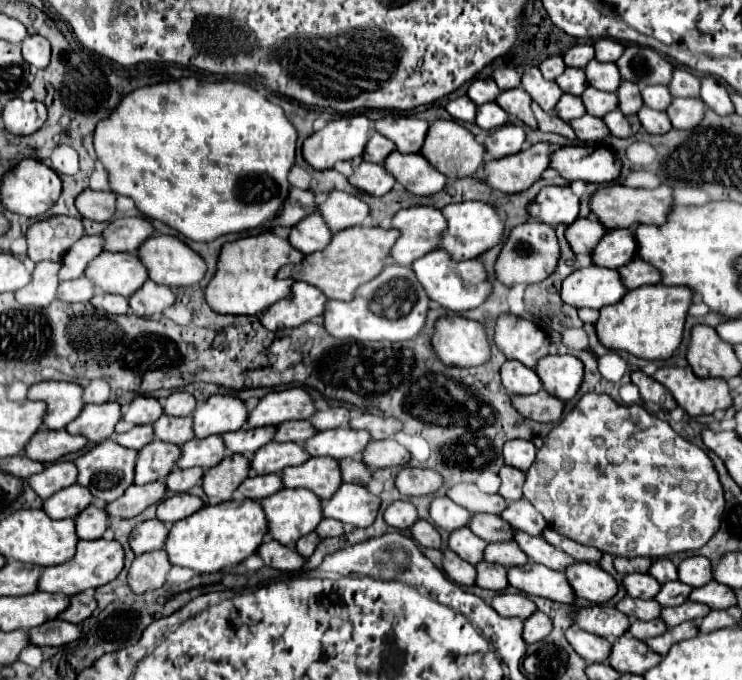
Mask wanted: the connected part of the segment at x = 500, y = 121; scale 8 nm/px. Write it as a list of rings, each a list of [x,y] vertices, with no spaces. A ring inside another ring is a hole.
[[[488,102],[484,106],[478,106],[478,116],[476,116],[476,124],[482,130],[494,130],[500,128],[508,122],[508,114],[496,104],[496,102]]]

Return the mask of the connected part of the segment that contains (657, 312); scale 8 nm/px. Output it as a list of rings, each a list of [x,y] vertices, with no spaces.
[[[642,286],[626,292],[616,304],[604,306],[596,320],[596,334],[604,348],[628,352],[644,360],[666,360],[680,346],[686,312],[692,304],[692,292],[686,286]]]

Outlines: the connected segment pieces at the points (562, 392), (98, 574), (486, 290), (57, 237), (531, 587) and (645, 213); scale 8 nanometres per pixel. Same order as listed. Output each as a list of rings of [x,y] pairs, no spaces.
[[[548,354],[538,360],[534,370],[540,376],[544,390],[564,402],[578,392],[584,378],[584,364],[570,354]]]
[[[104,538],[90,540],[90,542],[80,540],[76,556],[70,562],[42,570],[38,590],[42,590],[42,592],[62,592],[62,594],[74,596],[74,594],[80,594],[88,588],[98,588],[98,586],[112,582],[114,578],[118,578],[122,568],[124,568],[124,548],[122,548],[120,542],[104,540]]]
[[[440,248],[418,258],[412,264],[412,270],[414,270],[416,278],[420,280],[420,284],[424,286],[428,298],[448,310],[454,310],[454,312],[464,312],[464,310],[472,310],[476,306],[480,306],[492,292],[492,286],[486,280],[486,270],[478,260],[456,262],[456,260],[448,258],[448,254]]]
[[[50,216],[40,222],[34,222],[28,232],[28,258],[32,262],[52,260],[60,262],[62,254],[84,236],[82,222],[70,216]]]
[[[528,562],[528,566],[516,566],[508,570],[508,582],[518,592],[528,596],[542,596],[562,604],[576,602],[574,590],[568,584],[564,572],[554,572],[534,562]]]
[[[608,184],[608,186],[600,186],[590,196],[590,210],[598,216],[600,224],[606,226],[606,230],[632,228],[636,224],[660,226],[666,220],[670,206],[672,206],[672,188],[670,186],[658,186],[654,190],[644,190],[644,188],[628,188],[622,184]]]

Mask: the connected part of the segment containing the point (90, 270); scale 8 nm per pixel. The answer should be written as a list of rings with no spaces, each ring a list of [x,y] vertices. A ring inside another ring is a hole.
[[[102,252],[88,264],[84,276],[100,290],[124,298],[130,298],[148,280],[148,272],[134,252]]]

